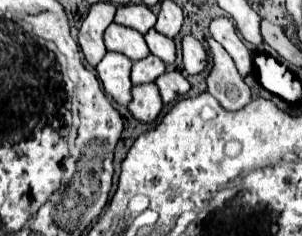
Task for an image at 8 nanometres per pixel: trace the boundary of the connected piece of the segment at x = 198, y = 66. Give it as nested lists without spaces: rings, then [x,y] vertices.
[[[185,35],[181,39],[181,49],[183,49],[183,67],[185,67],[185,71],[191,73],[191,75],[201,73],[207,65],[207,59],[209,59],[203,43],[193,39],[191,35]]]

